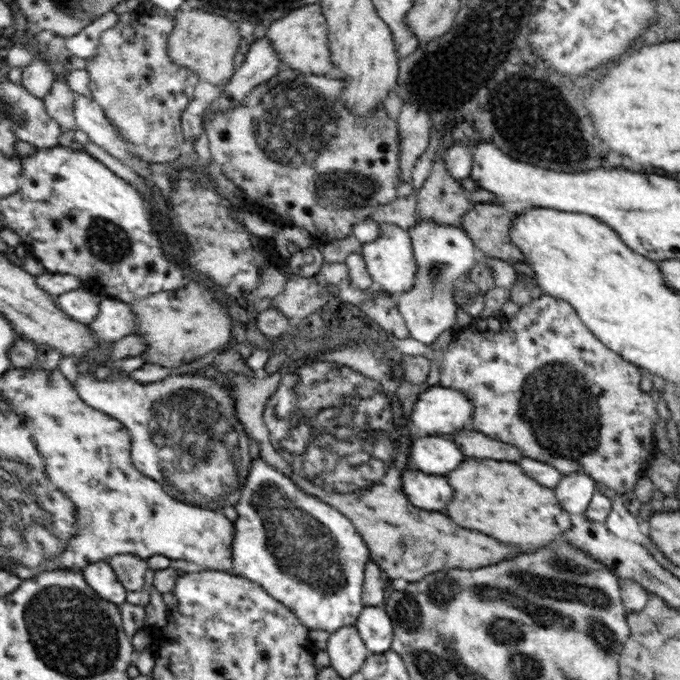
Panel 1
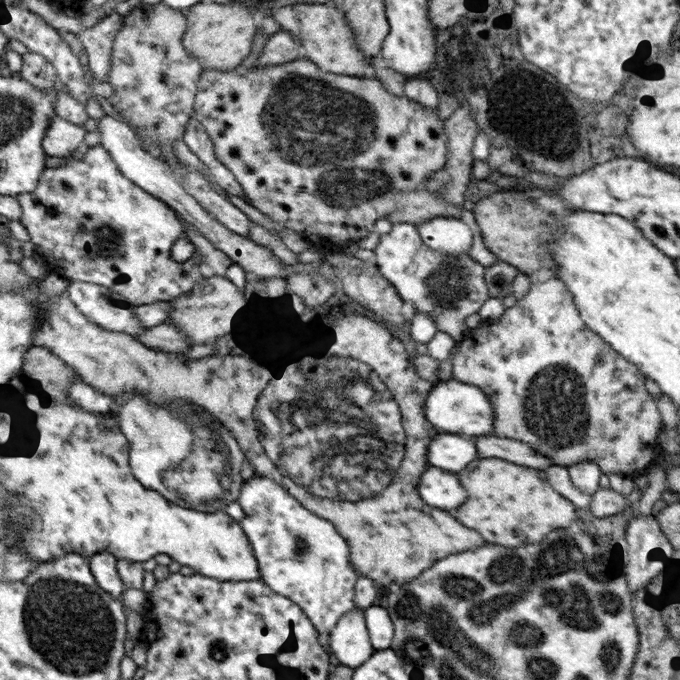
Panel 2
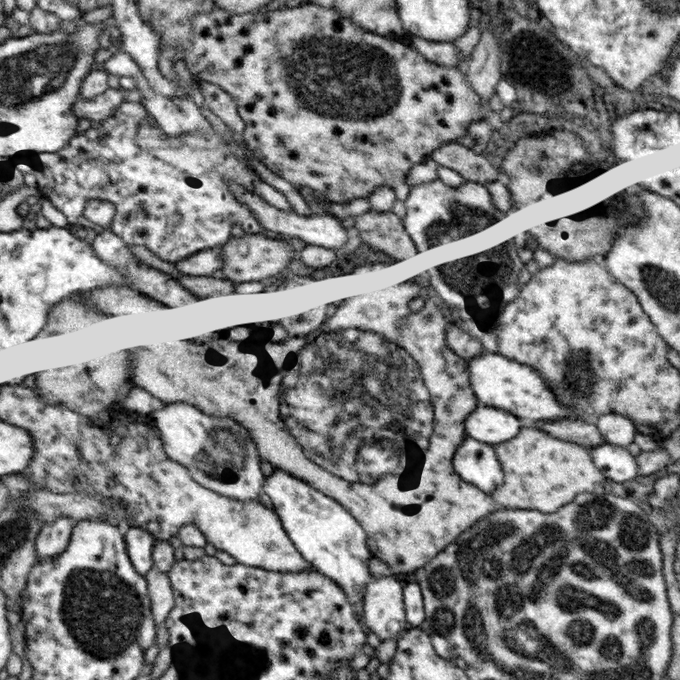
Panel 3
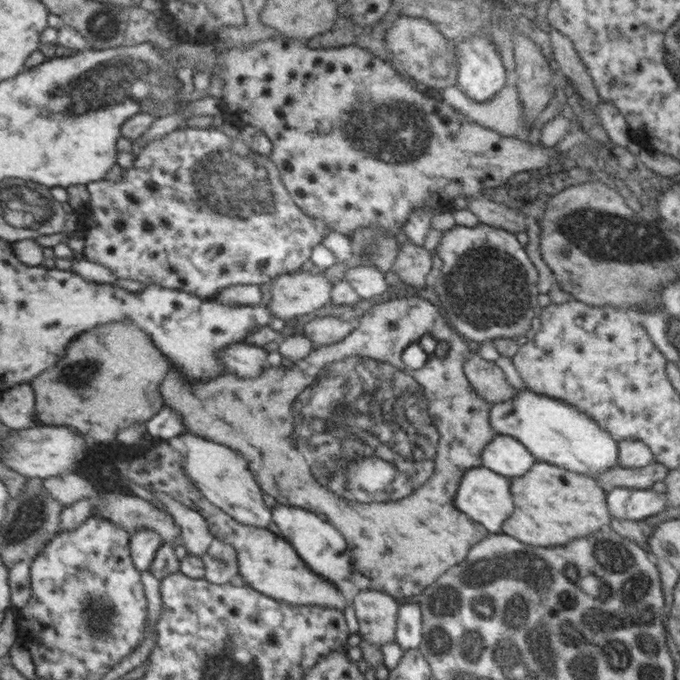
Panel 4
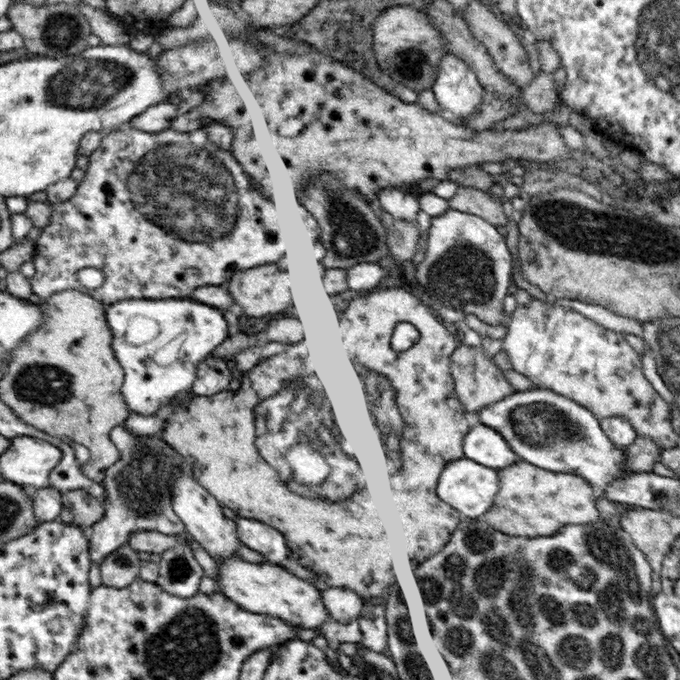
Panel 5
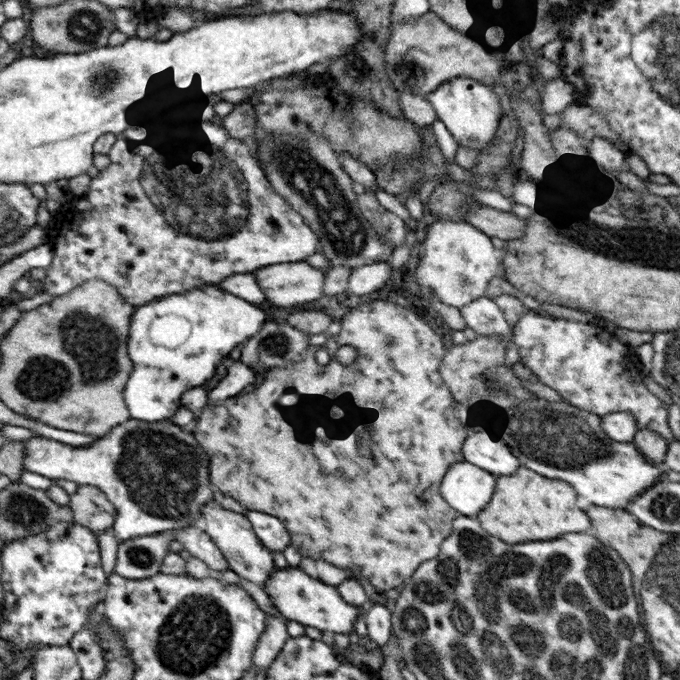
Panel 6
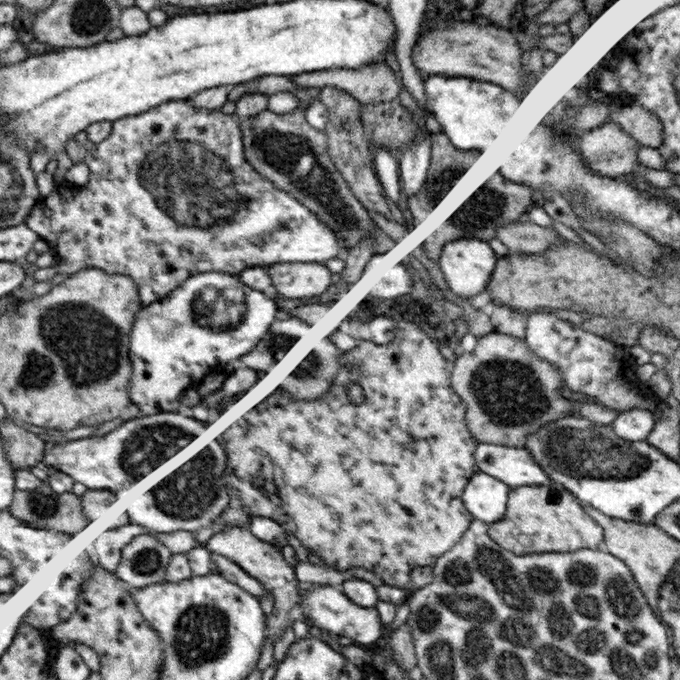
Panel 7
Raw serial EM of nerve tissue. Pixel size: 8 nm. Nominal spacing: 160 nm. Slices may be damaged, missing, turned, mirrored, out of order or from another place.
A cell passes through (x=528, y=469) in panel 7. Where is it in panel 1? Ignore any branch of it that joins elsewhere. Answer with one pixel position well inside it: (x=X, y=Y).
(x=433, y=455)

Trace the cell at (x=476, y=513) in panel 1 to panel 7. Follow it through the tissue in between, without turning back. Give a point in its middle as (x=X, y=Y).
(x=540, y=518)

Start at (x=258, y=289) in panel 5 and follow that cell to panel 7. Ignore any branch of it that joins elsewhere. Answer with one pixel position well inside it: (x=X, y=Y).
(x=293, y=281)

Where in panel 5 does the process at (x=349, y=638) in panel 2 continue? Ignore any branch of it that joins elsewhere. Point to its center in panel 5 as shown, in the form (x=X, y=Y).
(x=343, y=604)

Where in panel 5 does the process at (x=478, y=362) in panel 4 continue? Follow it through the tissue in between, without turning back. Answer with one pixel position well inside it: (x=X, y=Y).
(x=479, y=382)

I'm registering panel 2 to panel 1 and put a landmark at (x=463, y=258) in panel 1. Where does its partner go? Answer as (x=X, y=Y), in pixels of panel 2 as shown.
(x=463, y=258)

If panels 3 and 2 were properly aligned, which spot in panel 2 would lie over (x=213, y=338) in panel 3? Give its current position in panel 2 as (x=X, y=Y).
(x=188, y=354)

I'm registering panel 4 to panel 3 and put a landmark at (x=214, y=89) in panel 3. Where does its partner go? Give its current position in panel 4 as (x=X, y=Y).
(x=245, y=131)

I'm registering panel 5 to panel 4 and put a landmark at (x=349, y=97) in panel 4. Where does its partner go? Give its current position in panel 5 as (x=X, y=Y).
(x=312, y=94)

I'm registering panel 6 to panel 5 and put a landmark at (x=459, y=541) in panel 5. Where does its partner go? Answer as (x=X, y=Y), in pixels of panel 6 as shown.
(x=451, y=544)

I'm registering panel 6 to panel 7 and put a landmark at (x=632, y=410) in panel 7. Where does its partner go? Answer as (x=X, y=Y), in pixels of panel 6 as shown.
(x=627, y=405)

